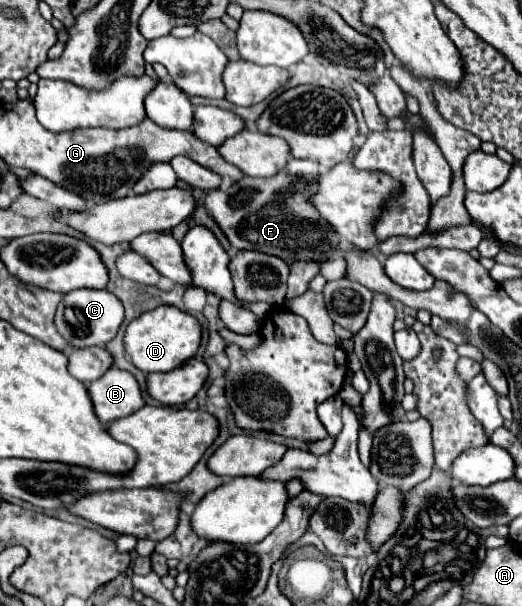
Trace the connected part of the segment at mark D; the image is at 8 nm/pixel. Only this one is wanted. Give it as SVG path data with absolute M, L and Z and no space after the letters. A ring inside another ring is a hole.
M166 304L132 320L124 334L124 346L126 346L126 352L132 356L134 366L138 366L142 372L148 372L148 374L170 372L198 352L200 338L202 338L200 322L188 312L182 312L180 308Z

